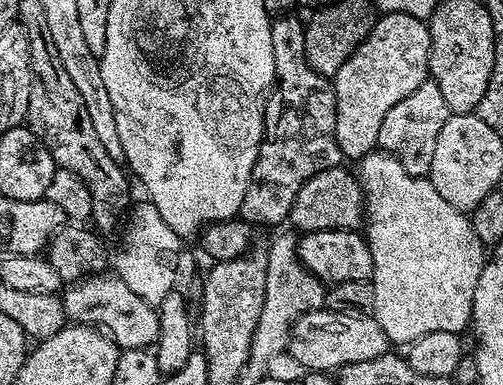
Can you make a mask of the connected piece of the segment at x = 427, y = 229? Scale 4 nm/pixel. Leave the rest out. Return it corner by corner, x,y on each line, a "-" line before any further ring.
378,149
372,151
371,154
358,160
357,167
359,167
357,178
363,187
365,196
365,238
369,245
369,253
373,253
373,273
369,280
373,284
373,318
377,321
377,325
381,325
388,344
406,345
417,341
417,337
425,337
425,333
437,333
438,331
463,333
466,327
468,330
471,323
473,301
477,293
477,281
481,277
485,262
485,244
477,237
470,218
453,205
449,205
449,201
445,201
445,197
441,197
441,193
437,193
437,189
433,189
430,178
405,173
405,167
394,157
388,155
386,151

